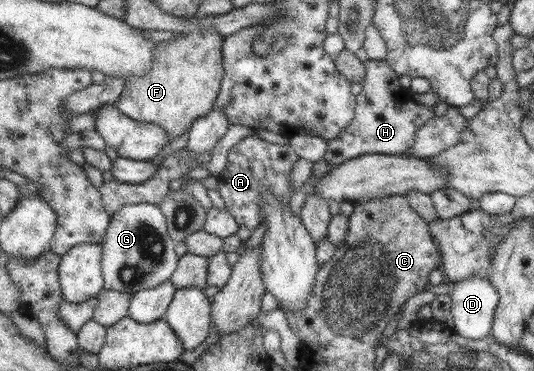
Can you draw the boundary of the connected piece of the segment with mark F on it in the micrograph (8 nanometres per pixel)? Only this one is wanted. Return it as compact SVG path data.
M193 28L190 32L184 34L175 34L170 40L158 43L152 49L152 62L150 70L147 70L142 76L129 76L124 79L124 88L121 90L121 93L117 96L117 99L112 103L112 106L115 109L118 109L122 114L126 114L127 117L130 117L132 120L138 122L153 122L155 125L161 126L170 137L170 141L174 137L177 137L184 131L190 128L190 125L194 123L198 117L205 115L214 107L214 101L218 97L218 93L221 88L221 79L224 75L224 67L222 61L222 35L213 28Z

